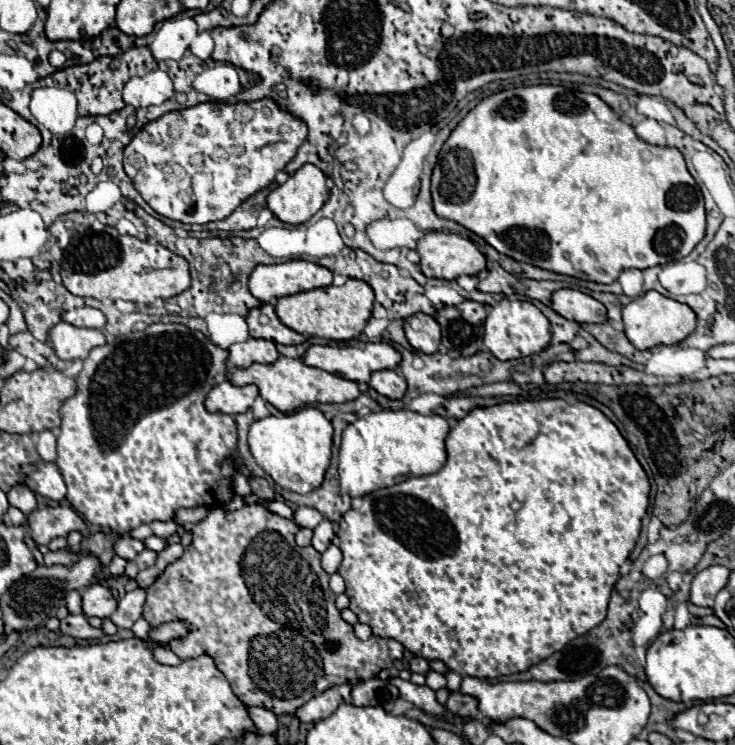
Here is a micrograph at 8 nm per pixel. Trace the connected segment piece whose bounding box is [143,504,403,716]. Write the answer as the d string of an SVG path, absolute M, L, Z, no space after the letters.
M245 504L239 510L213 508L213 510L209 510L209 514L199 524L195 524L195 528L193 528L193 542L185 550L185 554L177 562L169 564L163 570L163 574L147 588L147 600L145 600L145 606L143 606L143 618L151 626L157 626L157 624L163 624L163 622L169 622L169 620L189 620L191 626L193 626L193 630L185 638L169 642L169 648L179 658L183 658L183 660L185 658L199 656L199 654L209 654L215 660L215 666L229 680L229 684L233 688L233 694L245 706L261 706L261 708L271 710L277 716L295 712L307 700L311 700L313 696L325 692L331 686L337 686L337 684L343 684L343 682L359 682L359 680L375 678L381 670L391 668L393 666L393 660L401 660L403 658L403 646L397 640L381 638L381 636L377 640L375 640L375 636L371 636L369 640L359 640L355 636L353 626L347 624L341 618L339 610L335 608L335 594L329 588L329 574L321 568L321 562L319 562L321 554L313 546L309 546L309 548L297 548L297 544L295 544L295 532L297 530L299 530L299 526L293 520L287 520L287 518L281 518L281 516L269 512L263 504Z

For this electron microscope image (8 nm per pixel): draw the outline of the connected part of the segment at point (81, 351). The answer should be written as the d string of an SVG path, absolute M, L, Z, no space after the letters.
M61 320L49 330L49 344L61 360L83 360L95 346L105 344L105 336L97 330L77 328Z

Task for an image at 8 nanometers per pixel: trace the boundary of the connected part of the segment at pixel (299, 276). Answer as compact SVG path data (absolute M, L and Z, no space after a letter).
M289 260L283 264L263 266L259 264L249 276L249 290L259 302L269 302L273 298L307 292L315 288L325 288L333 280L333 274L307 260Z

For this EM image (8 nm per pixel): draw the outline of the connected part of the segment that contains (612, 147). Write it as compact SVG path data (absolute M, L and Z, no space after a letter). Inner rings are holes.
M553 84L503 90L481 100L443 144L433 168L431 192L437 216L475 232L499 254L603 284L611 284L627 268L643 270L685 258L705 236L703 196L685 168L683 154L677 148L643 144L599 96ZM557 156L561 156L561 164L545 168Z

